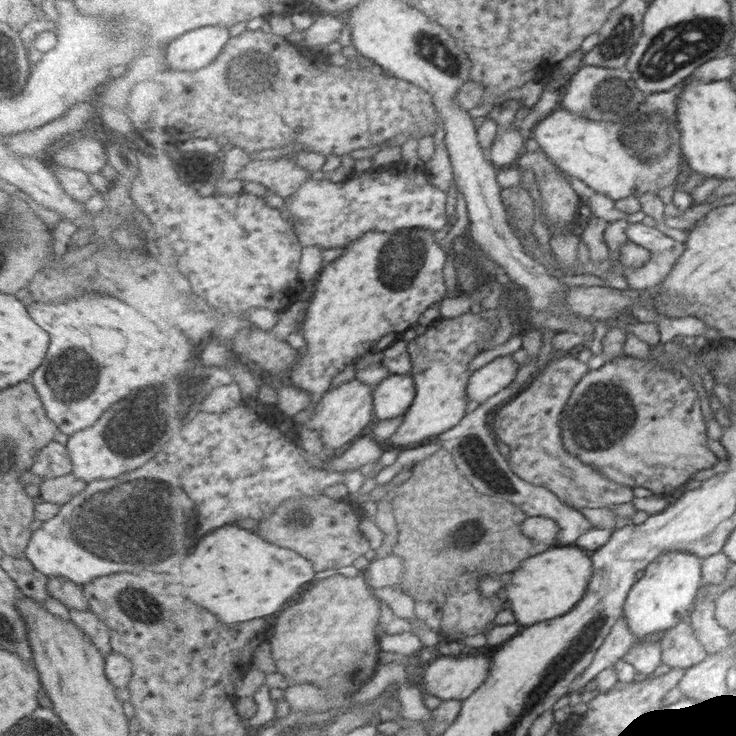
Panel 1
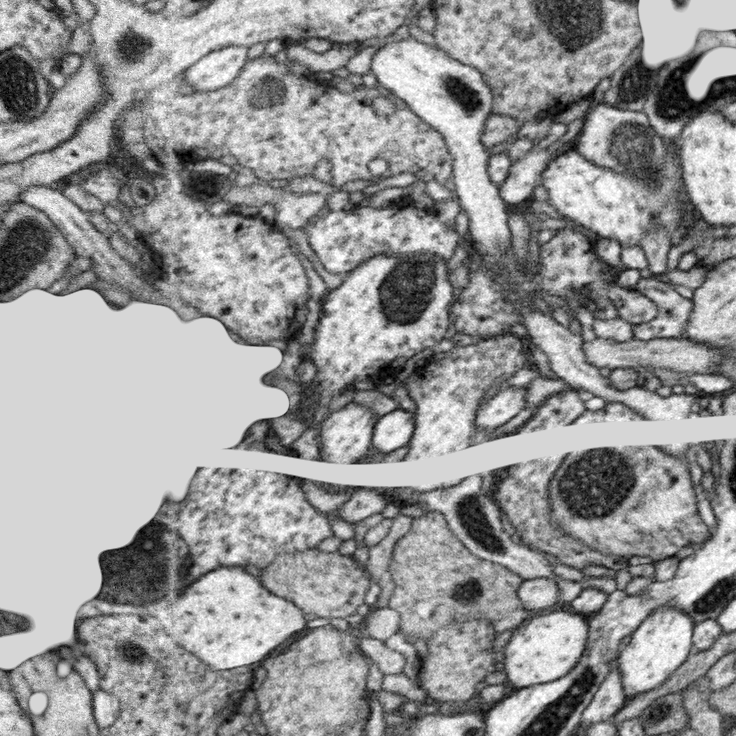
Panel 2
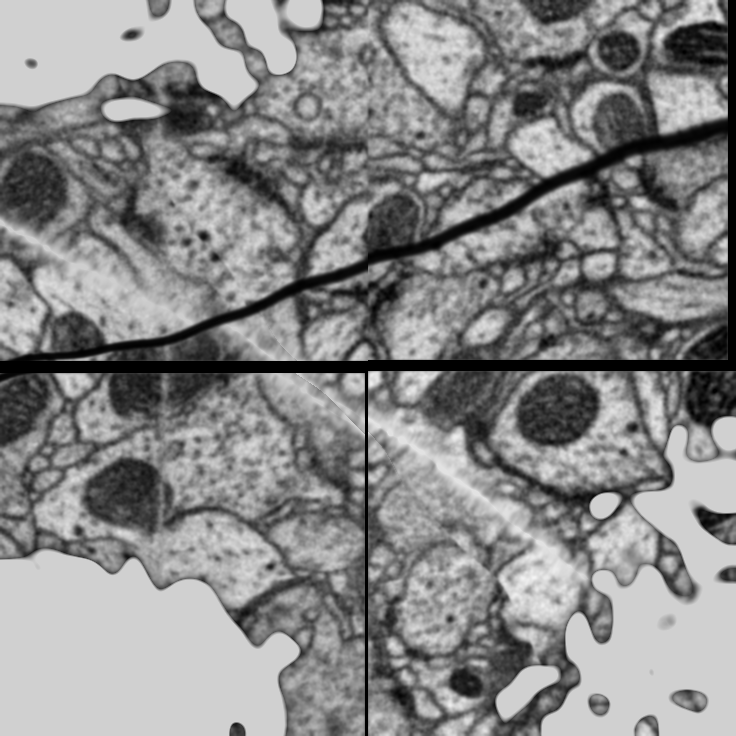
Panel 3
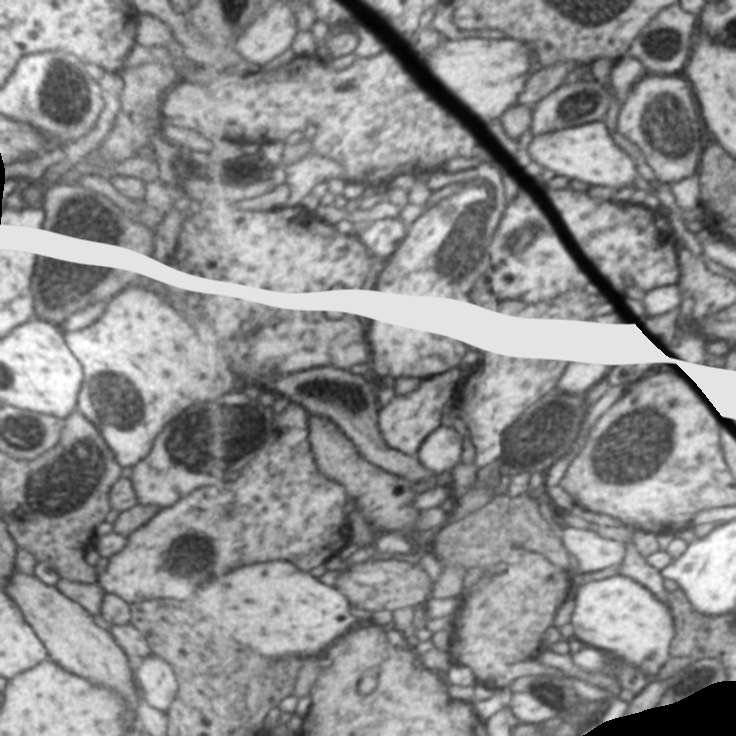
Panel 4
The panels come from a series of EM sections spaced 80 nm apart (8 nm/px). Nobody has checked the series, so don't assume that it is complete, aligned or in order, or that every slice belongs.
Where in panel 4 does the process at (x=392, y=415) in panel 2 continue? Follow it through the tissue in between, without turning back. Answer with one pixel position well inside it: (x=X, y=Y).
(x=443, y=451)

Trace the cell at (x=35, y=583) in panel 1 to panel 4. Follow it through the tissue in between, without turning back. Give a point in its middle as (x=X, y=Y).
(x=89, y=596)

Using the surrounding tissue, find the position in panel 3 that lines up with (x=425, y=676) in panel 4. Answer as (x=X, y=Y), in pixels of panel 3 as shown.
(x=354, y=644)

